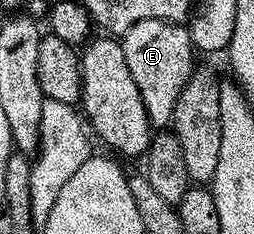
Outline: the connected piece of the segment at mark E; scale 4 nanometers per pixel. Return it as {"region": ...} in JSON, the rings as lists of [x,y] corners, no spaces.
{"region":[[[163,19],[141,20],[121,35],[121,41],[125,61],[129,64],[129,72],[133,72],[133,81],[137,84],[137,92],[141,92],[141,100],[145,100],[145,112],[152,127],[170,127],[177,100],[197,68],[197,49],[191,42],[188,27]]]}

